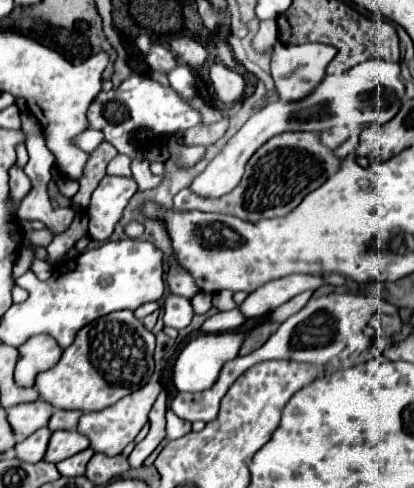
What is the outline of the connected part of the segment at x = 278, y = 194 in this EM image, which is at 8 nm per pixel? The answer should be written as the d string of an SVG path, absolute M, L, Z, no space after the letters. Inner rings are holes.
M282 132L270 142L262 144L250 162L246 164L246 174L242 182L226 196L218 200L196 198L192 208L206 212L222 212L246 222L258 222L264 218L280 218L294 210L302 198L320 188L340 166L340 158L332 156L314 132Z

